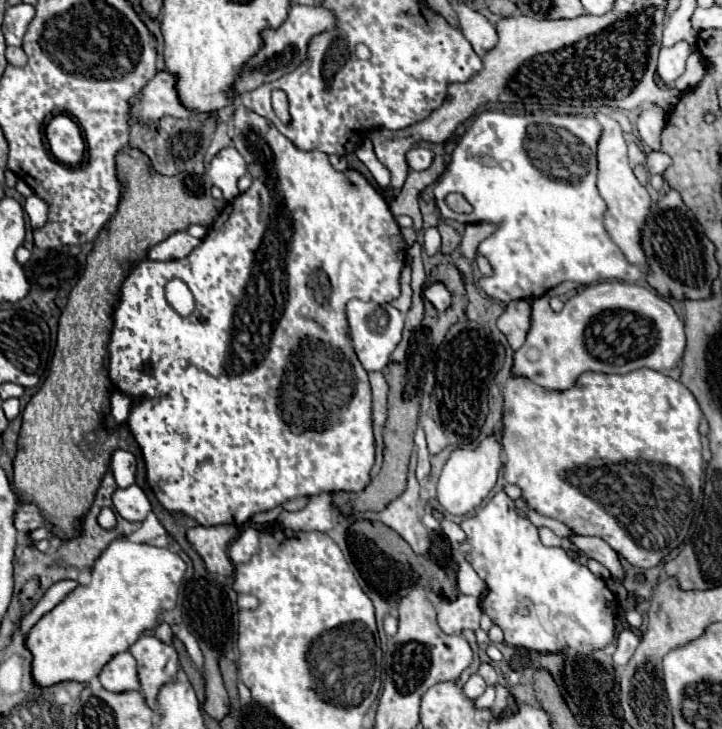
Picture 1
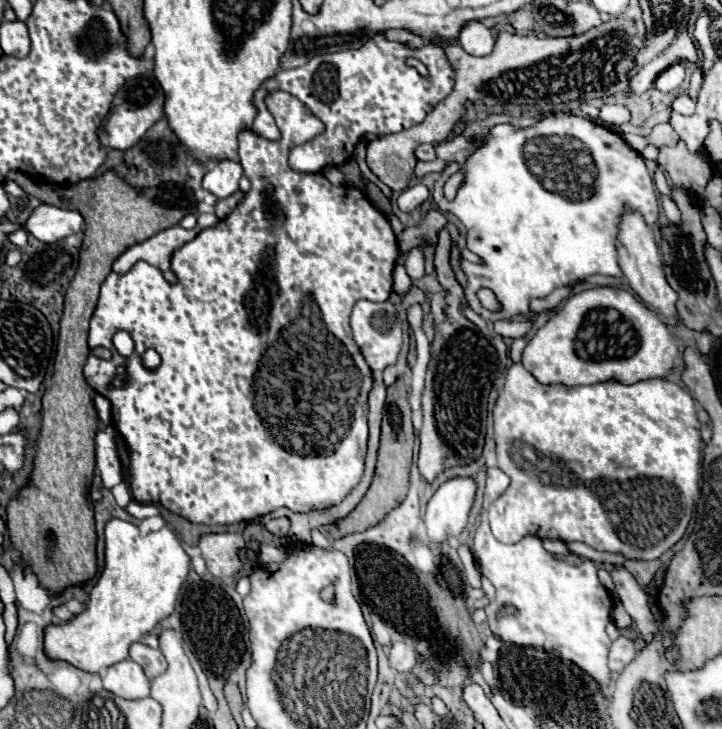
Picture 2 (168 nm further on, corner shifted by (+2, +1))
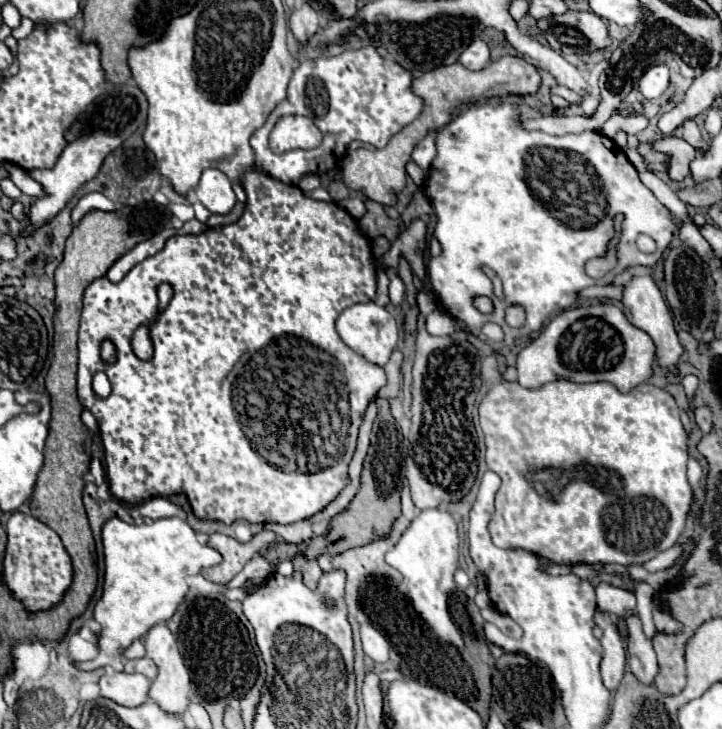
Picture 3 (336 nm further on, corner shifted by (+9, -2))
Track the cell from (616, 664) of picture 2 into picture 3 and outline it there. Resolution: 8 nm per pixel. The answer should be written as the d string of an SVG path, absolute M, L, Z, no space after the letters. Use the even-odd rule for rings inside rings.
M596 611L596 625L602 627L604 637L602 641L602 661L600 661L600 673L604 679L604 685L614 691L620 685L620 679L624 675L624 665L626 665L626 647L624 641L620 639L616 625L612 623L612 617Z

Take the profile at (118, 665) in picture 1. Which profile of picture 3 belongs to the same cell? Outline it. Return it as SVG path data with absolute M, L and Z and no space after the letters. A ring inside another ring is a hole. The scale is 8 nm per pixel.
M110 673L100 677L100 693L124 707L138 707L148 701L150 681L140 673Z

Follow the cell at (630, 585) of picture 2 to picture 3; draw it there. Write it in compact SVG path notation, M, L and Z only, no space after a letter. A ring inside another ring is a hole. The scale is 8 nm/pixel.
M624 615L624 621L628 625L628 665L630 665L630 671L642 683L652 685L654 677L658 673L658 663L656 663L652 639L646 637L638 615Z

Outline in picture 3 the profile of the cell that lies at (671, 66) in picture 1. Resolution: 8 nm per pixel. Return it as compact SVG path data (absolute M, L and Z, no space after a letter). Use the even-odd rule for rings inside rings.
M666 65L650 67L638 81L638 89L646 99L658 99L670 85L670 71Z

